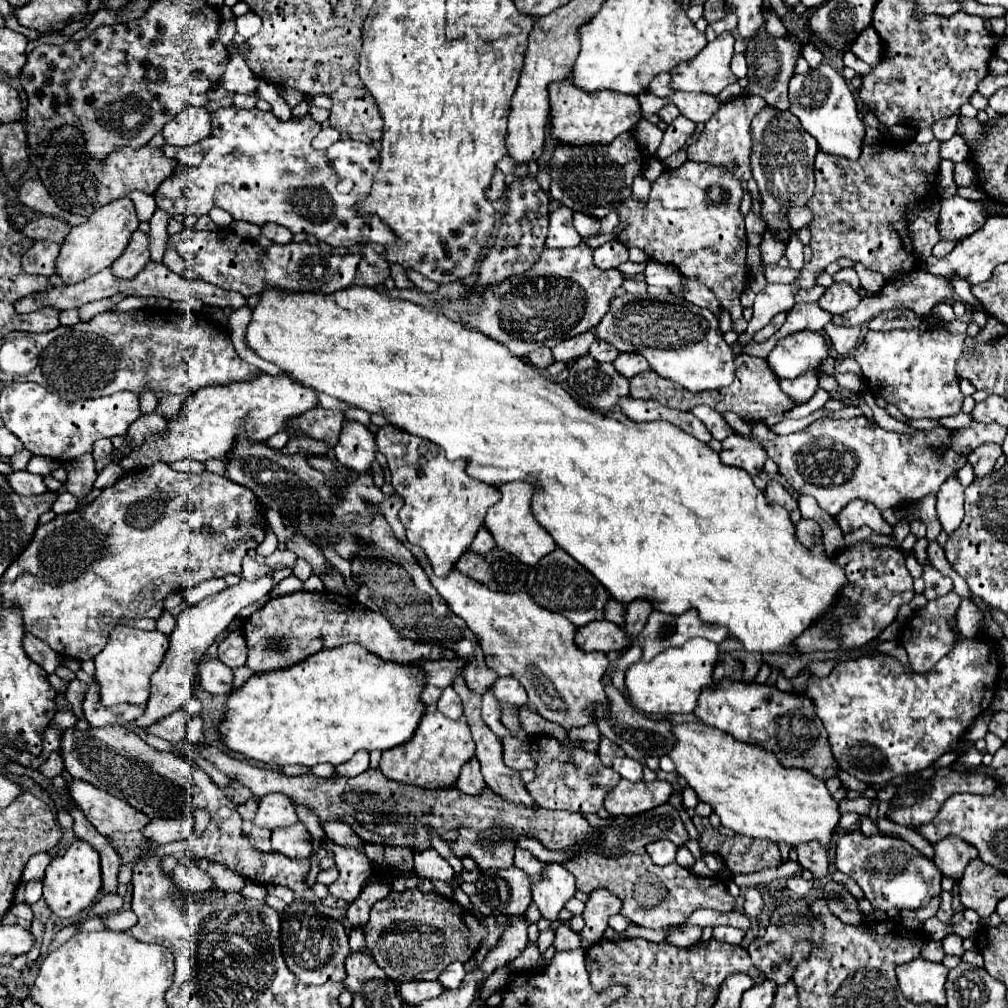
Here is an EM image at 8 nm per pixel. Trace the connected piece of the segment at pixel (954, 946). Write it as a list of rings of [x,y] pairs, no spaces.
[[[956,934],[946,936],[946,938],[942,940],[942,946],[944,946],[944,952],[946,952],[946,954],[954,954],[954,956],[958,956],[958,958],[962,958],[962,956],[964,956],[962,938],[960,938],[960,936],[956,936]]]

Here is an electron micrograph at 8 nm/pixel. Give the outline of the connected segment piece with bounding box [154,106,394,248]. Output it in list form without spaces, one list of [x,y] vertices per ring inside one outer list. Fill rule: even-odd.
[[[236,106],[220,108],[212,112],[210,138],[202,140],[204,146],[202,164],[196,168],[176,166],[174,174],[162,184],[162,190],[158,190],[154,198],[158,200],[158,206],[172,218],[178,214],[204,216],[216,206],[230,212],[234,220],[246,220],[258,226],[274,222],[286,226],[294,234],[298,232],[312,234],[334,248],[340,246],[348,248],[354,246],[356,242],[360,244],[368,240],[378,244],[394,242],[394,236],[390,234],[390,230],[386,230],[386,224],[382,224],[380,218],[374,216],[358,218],[354,210],[354,202],[364,198],[366,188],[372,186],[372,178],[380,162],[378,148],[372,144],[368,146],[366,142],[344,138],[326,150],[316,150],[312,146],[312,140],[318,132],[320,132],[320,124],[310,114],[282,122],[272,112],[262,112],[258,108],[252,110],[240,110]]]

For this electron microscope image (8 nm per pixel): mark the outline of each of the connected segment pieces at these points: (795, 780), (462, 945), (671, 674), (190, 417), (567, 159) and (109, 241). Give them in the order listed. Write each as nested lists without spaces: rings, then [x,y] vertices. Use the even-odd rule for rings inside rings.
[[[700,722],[674,726],[674,736],[678,738],[678,746],[674,746],[670,758],[676,764],[676,772],[686,778],[686,782],[696,790],[702,802],[708,802],[714,808],[714,812],[722,820],[722,826],[734,830],[740,836],[766,838],[774,844],[784,842],[790,848],[816,840],[824,846],[824,850],[830,850],[832,836],[836,832],[842,814],[838,802],[828,792],[824,780],[816,778],[814,774],[802,768],[784,768],[774,756],[774,752],[762,746],[734,740],[730,734]]]
[[[414,888],[406,892],[392,892],[388,898],[378,900],[370,910],[364,936],[372,958],[388,974],[388,978],[414,982],[436,980],[450,962],[470,960],[480,942],[486,938],[486,928],[478,916],[472,916],[472,912],[460,908],[454,900],[446,900],[434,892],[424,894]]]
[[[692,638],[684,646],[668,648],[654,656],[650,662],[634,662],[626,674],[626,692],[638,712],[654,716],[690,714],[696,708],[702,688],[712,686],[712,672],[718,662],[718,644],[706,638]]]
[[[260,374],[250,382],[204,386],[186,398],[178,416],[166,420],[168,426],[162,434],[150,434],[142,446],[134,448],[126,458],[120,460],[120,466],[126,472],[132,472],[148,468],[156,462],[176,462],[184,458],[194,458],[200,462],[212,458],[224,460],[232,452],[240,430],[246,430],[250,442],[264,442],[284,428],[290,418],[314,408],[316,404],[316,390],[306,388],[284,374]]]
[[[632,132],[620,134],[606,146],[556,146],[550,160],[550,192],[554,200],[574,212],[588,212],[596,218],[604,218],[632,194],[632,180],[642,166],[644,154]]]
[[[120,198],[98,208],[88,218],[86,224],[74,226],[72,232],[62,242],[62,250],[56,258],[56,274],[62,278],[64,284],[76,284],[108,268],[122,254],[124,246],[128,246],[128,240],[136,228],[138,228],[138,218],[130,198]]]

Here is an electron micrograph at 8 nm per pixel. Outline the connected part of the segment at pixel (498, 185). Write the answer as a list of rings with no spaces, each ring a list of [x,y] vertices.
[[[500,170],[494,172],[494,178],[492,178],[490,188],[492,188],[492,202],[494,202],[494,200],[500,200],[500,198],[502,198],[500,194],[502,194],[502,190],[504,190],[504,174],[502,174]]]

